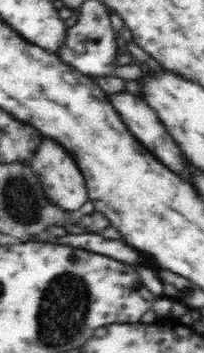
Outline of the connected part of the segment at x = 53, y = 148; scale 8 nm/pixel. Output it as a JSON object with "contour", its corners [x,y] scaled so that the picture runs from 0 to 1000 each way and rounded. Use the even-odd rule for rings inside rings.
{"contour":[[[211,385],[196,402],[181,402],[181,425],[167,428],[167,439],[147,448],[147,462],[162,484],[201,507],[221,552],[270,581],[299,584],[309,595],[358,601],[426,572],[431,544],[412,496],[397,490],[373,450],[319,425],[319,414],[299,411],[299,402],[279,402],[250,388]]]}

